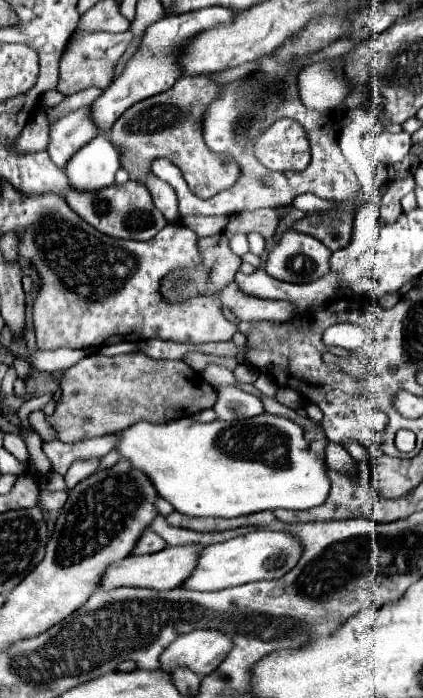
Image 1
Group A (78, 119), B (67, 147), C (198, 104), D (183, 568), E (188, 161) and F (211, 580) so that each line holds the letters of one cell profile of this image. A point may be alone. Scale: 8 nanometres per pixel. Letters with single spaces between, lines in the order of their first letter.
A B
C E
D
F

